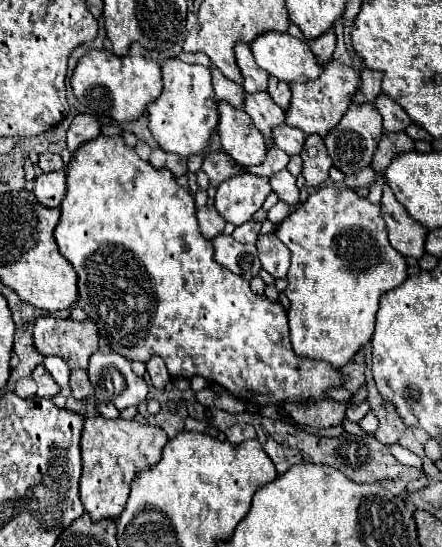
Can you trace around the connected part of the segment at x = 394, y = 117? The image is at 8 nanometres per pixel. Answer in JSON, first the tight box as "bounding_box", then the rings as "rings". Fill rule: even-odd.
{"bounding_box":[375,95,411,133],"rings":[[[379,95],[379,99],[375,99],[375,107],[379,109],[379,113],[383,117],[383,129],[385,131],[397,133],[397,131],[405,131],[411,125],[411,119],[403,111],[403,107],[399,107],[387,95]]]}

